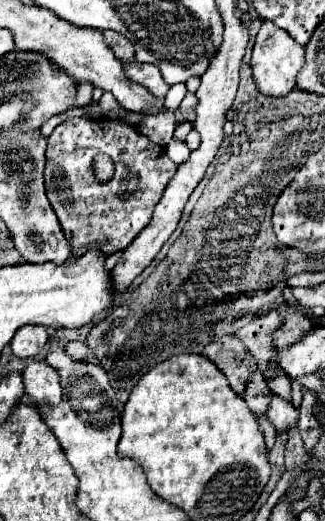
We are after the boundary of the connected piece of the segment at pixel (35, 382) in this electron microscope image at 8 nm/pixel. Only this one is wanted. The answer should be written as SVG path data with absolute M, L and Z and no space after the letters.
M30 360L28 366L24 368L24 386L26 386L26 396L30 398L30 402L38 404L38 406L56 406L56 402L60 402L62 398L62 390L60 390L60 380L56 378L56 370L52 370L44 360Z

